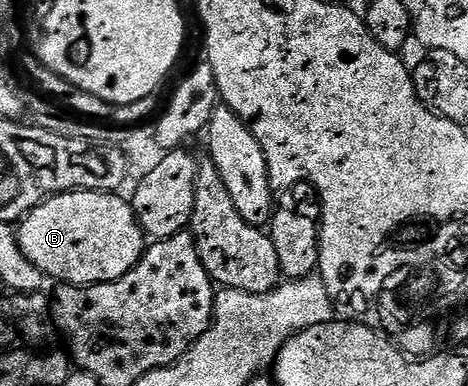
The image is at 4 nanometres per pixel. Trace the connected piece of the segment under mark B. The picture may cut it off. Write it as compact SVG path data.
M64 191L58 195L52 195L49 199L44 199L39 206L34 207L27 215L24 215L17 227L19 236L19 248L29 257L31 264L35 266L36 272L48 275L51 279L59 279L60 284L73 283L77 287L92 287L95 283L116 283L125 273L129 273L138 265L139 259L143 256L145 250L145 236L143 230L139 227L139 222L135 216L130 202L126 198L122 199L122 194L109 191Z

